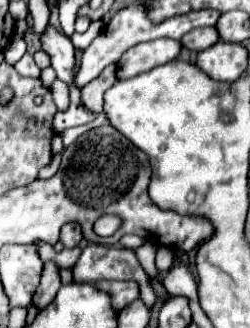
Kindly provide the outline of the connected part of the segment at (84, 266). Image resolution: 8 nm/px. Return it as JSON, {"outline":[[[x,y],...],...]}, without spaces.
{"outline":[[[89,244],[75,268],[75,282],[99,282],[99,280],[133,280],[139,284],[141,300],[145,300],[151,308],[155,304],[155,292],[151,286],[151,278],[141,268],[133,250],[121,246],[99,246]]]}

